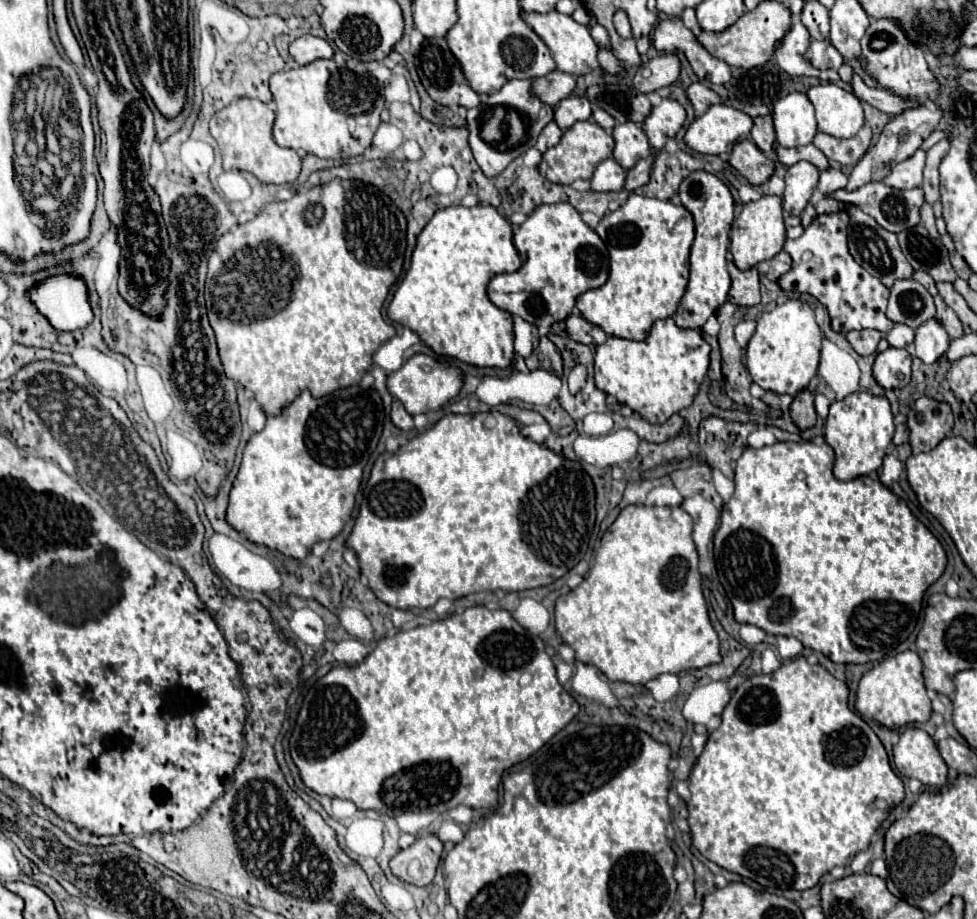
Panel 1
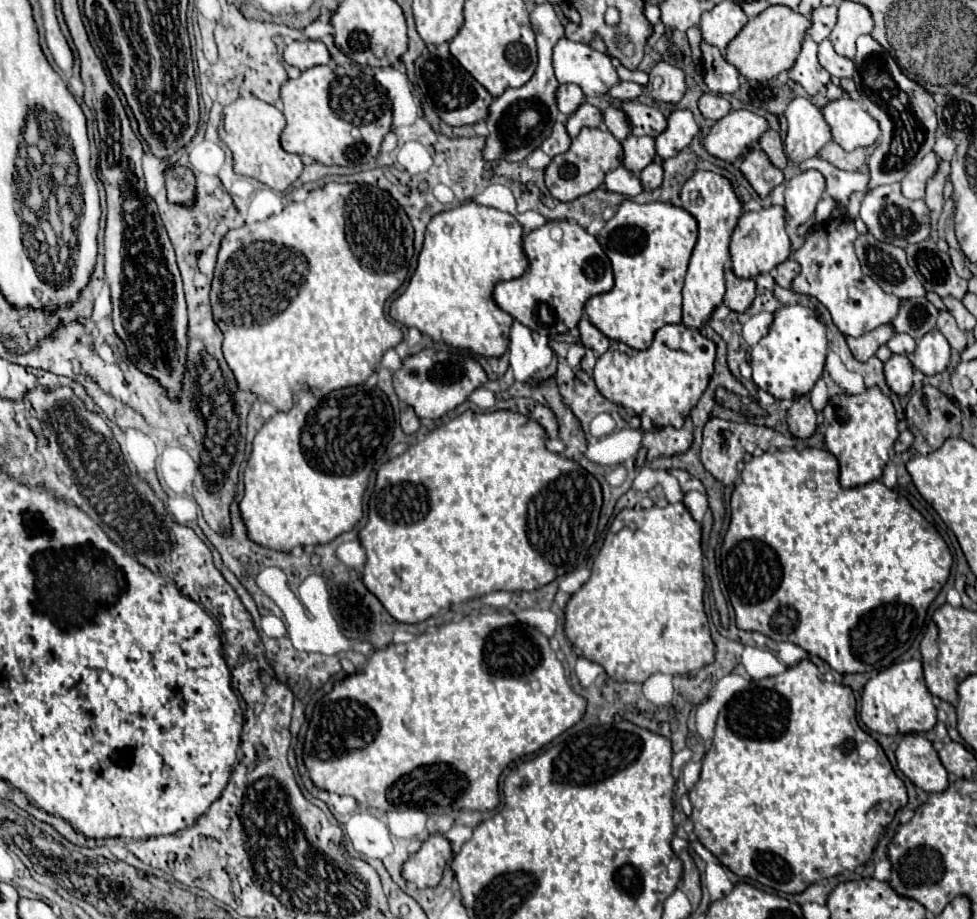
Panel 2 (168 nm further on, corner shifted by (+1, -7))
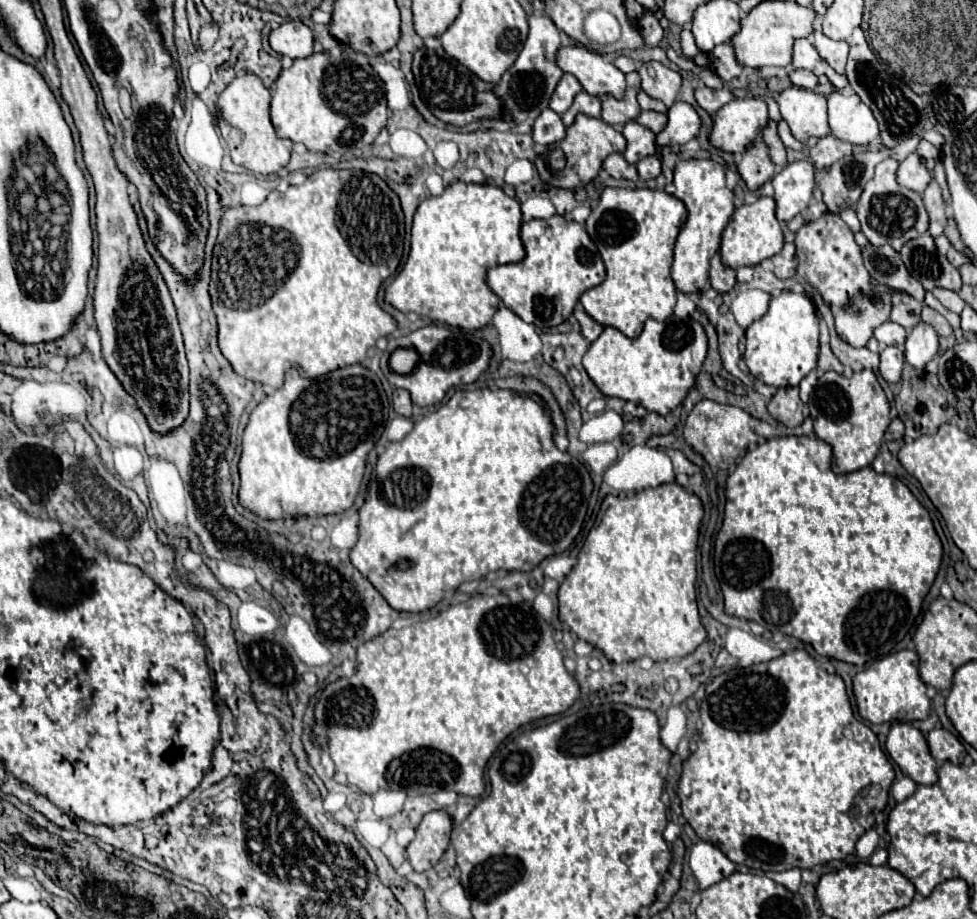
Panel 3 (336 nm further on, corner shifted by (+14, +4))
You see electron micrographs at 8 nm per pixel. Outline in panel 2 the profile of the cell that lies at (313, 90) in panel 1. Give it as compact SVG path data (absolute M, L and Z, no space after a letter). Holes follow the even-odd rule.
M312 66L280 88L286 126L280 142L286 152L312 156L324 166L366 164L376 158L382 138L390 132L392 110L386 90L374 80L368 66L354 78L338 78L330 66Z

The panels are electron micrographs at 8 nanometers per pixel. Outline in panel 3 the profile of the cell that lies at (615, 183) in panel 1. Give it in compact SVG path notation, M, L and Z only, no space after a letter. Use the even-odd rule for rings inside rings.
M621 153L609 155L609 157L605 159L605 163L603 163L603 169L605 169L613 179L621 179L621 177L623 177L623 179L633 179L633 181L639 179L637 167L631 165L631 163L627 163Z

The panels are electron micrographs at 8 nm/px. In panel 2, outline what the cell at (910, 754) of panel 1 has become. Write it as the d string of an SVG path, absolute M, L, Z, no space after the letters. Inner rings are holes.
M906 734L902 738L896 748L896 764L900 772L926 794L944 792L948 786L948 772L942 766L938 752L932 742L920 734Z

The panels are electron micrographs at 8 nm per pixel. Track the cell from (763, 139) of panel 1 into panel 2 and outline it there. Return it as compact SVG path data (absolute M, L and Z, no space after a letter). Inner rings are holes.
M768 128L762 138L760 138L760 148L764 150L764 154L768 156L768 160L776 166L776 168L784 168L786 166L786 154L784 154L784 146L782 146L782 138L778 134L778 130Z

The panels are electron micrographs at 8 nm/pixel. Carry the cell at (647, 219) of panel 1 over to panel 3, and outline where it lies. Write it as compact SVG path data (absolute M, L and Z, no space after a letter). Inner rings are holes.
M607 187L601 193L585 229L599 249L607 277L579 299L597 323L615 327L633 339L641 335L647 319L665 321L673 313L677 301L677 287L671 277L673 245L685 221L687 209L683 201L665 191Z

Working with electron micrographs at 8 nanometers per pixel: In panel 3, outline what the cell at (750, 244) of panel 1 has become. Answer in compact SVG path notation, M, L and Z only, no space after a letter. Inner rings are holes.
M759 197L753 205L741 205L739 209L735 209L729 225L723 231L723 239L721 239L721 261L731 267L755 267L759 265L763 259L773 257L781 251L783 247L783 233L779 227L779 221L775 217L775 199L773 197Z

